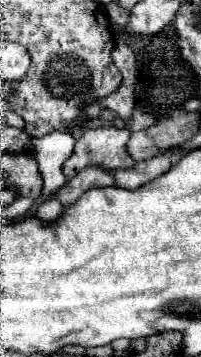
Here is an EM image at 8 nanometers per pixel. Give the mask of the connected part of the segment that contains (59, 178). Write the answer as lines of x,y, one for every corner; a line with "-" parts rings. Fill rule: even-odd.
54,130
42,138
32,138
32,154
38,160
38,166
42,166
42,178
44,178
44,196
52,196
60,186
64,186
66,178
62,174
64,160
74,150
74,136
70,132

